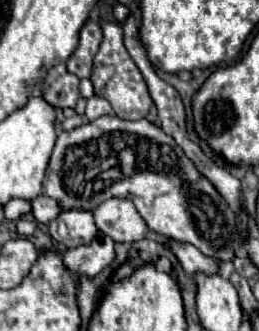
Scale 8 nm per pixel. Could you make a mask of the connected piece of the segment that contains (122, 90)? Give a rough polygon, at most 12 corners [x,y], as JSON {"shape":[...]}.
{"shape":[[117,23],[103,41],[91,83],[117,117],[143,119],[153,99],[125,51]]}

